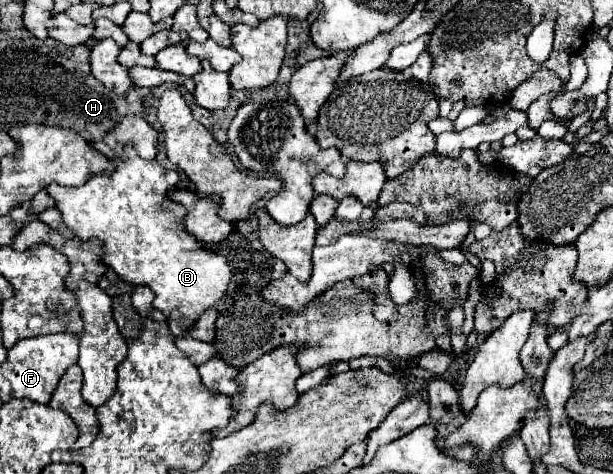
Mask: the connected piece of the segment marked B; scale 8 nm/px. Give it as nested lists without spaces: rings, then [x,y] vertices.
[[[124,145],[122,155],[116,155],[110,161],[116,167],[110,175],[97,174],[82,187],[48,185],[46,193],[54,199],[56,209],[62,213],[62,221],[74,231],[74,235],[78,235],[82,241],[94,237],[100,239],[104,265],[114,269],[128,283],[148,285],[156,295],[152,305],[166,315],[172,335],[184,335],[196,321],[196,317],[200,317],[226,293],[226,287],[232,277],[230,267],[222,255],[210,253],[192,235],[184,233],[184,209],[176,203],[168,203],[166,199],[166,193],[178,183],[178,171],[164,169],[156,161],[146,161],[138,157],[134,147],[130,145]]]

